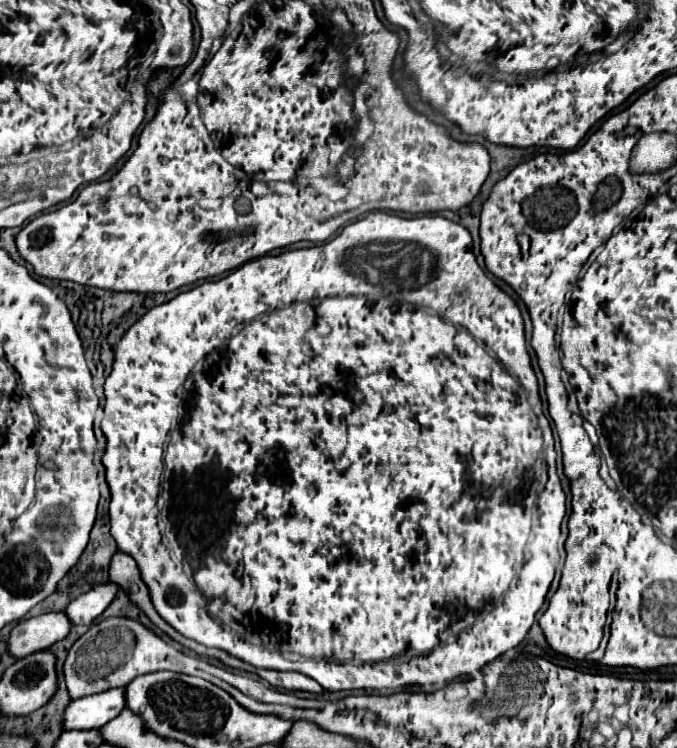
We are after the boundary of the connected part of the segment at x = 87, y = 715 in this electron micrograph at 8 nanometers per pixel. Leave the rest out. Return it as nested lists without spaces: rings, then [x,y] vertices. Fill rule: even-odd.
[[[112,688],[110,692],[102,692],[98,696],[84,696],[82,700],[72,700],[64,714],[64,730],[92,730],[102,728],[114,716],[118,716],[126,706],[126,688]]]

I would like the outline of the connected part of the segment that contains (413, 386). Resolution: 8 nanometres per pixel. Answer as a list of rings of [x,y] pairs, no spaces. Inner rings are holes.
[[[370,212],[368,216],[352,222],[350,226],[346,226],[338,236],[334,236],[328,244],[324,246],[312,246],[312,248],[296,248],[296,250],[286,250],[278,256],[264,256],[264,258],[256,258],[256,260],[250,260],[246,262],[244,266],[240,266],[238,270],[234,270],[232,274],[220,278],[220,280],[214,280],[214,282],[204,282],[188,292],[182,292],[178,294],[176,298],[172,298],[170,302],[166,304],[160,304],[160,306],[154,306],[148,314],[144,314],[120,340],[118,348],[116,348],[116,358],[114,358],[114,370],[112,374],[106,378],[106,384],[104,384],[104,394],[106,394],[106,406],[104,406],[104,420],[102,420],[102,432],[106,434],[108,438],[108,446],[106,446],[106,454],[102,456],[102,462],[106,466],[106,482],[110,486],[110,526],[112,526],[112,536],[118,544],[118,550],[130,554],[136,562],[138,562],[138,568],[142,572],[142,580],[146,582],[148,590],[150,590],[150,598],[154,602],[154,608],[158,610],[158,614],[168,622],[172,624],[178,632],[182,632],[184,636],[200,642],[200,644],[206,644],[206,646],[212,646],[212,648],[220,648],[220,650],[226,650],[230,652],[232,656],[256,666],[256,668],[268,668],[268,670],[286,670],[286,672],[300,672],[300,674],[306,674],[310,678],[314,678],[324,690],[362,690],[362,688],[370,688],[370,690],[396,690],[400,686],[408,686],[408,684],[420,684],[420,686],[426,686],[426,684],[434,684],[434,686],[446,686],[450,682],[459,680],[470,680],[480,673],[480,669],[484,664],[488,664],[490,660],[498,658],[518,646],[526,632],[530,630],[532,622],[534,622],[534,616],[536,612],[542,608],[544,600],[546,600],[546,594],[548,594],[548,588],[550,588],[550,582],[554,580],[554,570],[556,570],[556,554],[558,554],[558,538],[560,538],[560,522],[564,518],[564,502],[566,502],[566,494],[562,490],[562,482],[556,474],[556,451],[554,447],[554,438],[552,430],[550,430],[550,423],[543,413],[543,405],[538,394],[538,380],[536,380],[536,374],[532,370],[532,364],[530,364],[530,356],[528,356],[528,350],[526,350],[526,338],[524,338],[524,320],[520,316],[520,308],[518,304],[504,292],[500,290],[490,278],[488,274],[478,266],[476,262],[476,256],[472,254],[472,238],[470,238],[470,232],[458,224],[458,222],[452,222],[448,218],[442,218],[442,216],[420,216],[420,218],[400,218],[396,214],[388,214],[388,212]],[[426,308],[430,308],[428,312],[430,314],[436,314],[436,316],[418,316],[418,312],[426,312]],[[166,458],[174,458],[174,468],[170,468],[170,464],[166,464]],[[158,484],[160,484],[160,496],[162,496],[162,502],[164,508],[158,510],[156,506],[156,498],[158,498]],[[164,510],[164,516],[170,518],[172,522],[172,528],[174,528],[174,536],[180,544],[180,550],[182,550],[182,542],[184,542],[184,550],[182,550],[182,566],[176,568],[176,564],[172,562],[170,558],[170,552],[164,548],[162,540],[160,540],[160,530],[158,530],[158,516],[160,512]],[[486,520],[494,520],[492,524],[492,530],[484,530],[484,522]],[[240,538],[246,538],[248,542],[244,542],[246,548],[238,548],[236,550],[236,542],[240,542]],[[514,576],[518,578],[518,584],[514,588],[510,588]]]

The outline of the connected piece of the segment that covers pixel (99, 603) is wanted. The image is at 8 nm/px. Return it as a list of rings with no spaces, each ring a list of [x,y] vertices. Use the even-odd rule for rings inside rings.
[[[114,582],[98,584],[90,592],[78,596],[66,608],[66,614],[72,620],[72,624],[92,624],[110,606],[116,592],[118,592],[118,586]]]

